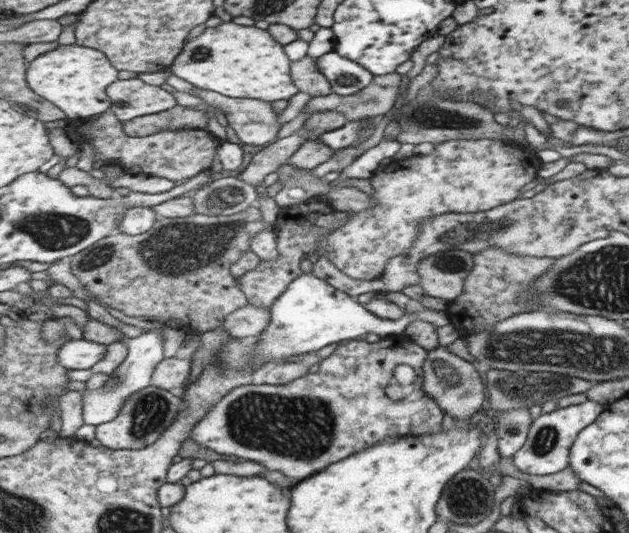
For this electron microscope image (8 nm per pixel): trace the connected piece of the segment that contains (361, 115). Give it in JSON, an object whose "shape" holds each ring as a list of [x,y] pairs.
{"shape":[[[389,73],[374,76],[372,82],[351,96],[339,96],[331,92],[329,95],[311,97],[304,106],[309,112],[339,111],[348,122],[359,122],[375,119],[389,112],[398,97],[401,74]]]}

